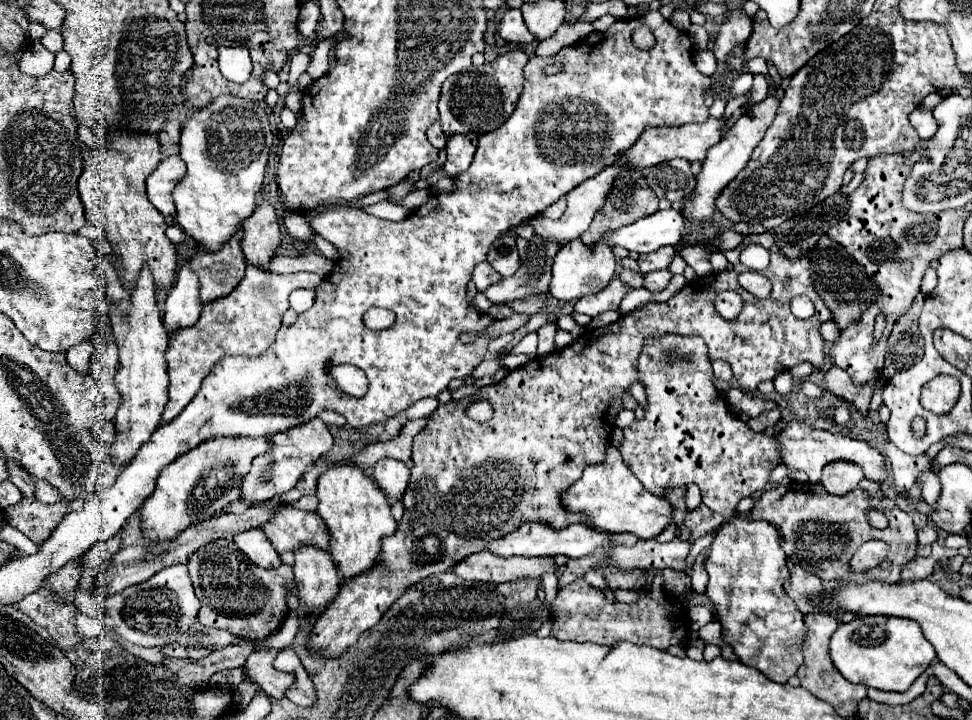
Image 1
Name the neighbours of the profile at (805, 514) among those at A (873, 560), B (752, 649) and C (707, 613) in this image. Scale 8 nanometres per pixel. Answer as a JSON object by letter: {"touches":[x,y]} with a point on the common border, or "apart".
{"A":{"touches":[859,548]},"B":{"touches":[776,530]},"C":"apart"}

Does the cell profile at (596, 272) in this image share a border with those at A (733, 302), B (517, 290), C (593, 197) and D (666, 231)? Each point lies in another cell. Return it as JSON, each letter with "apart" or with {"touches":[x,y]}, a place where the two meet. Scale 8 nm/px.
{"A":"apart","B":{"touches":[551,268]},"C":{"touches":[570,241]},"D":{"touches":[605,243]}}

